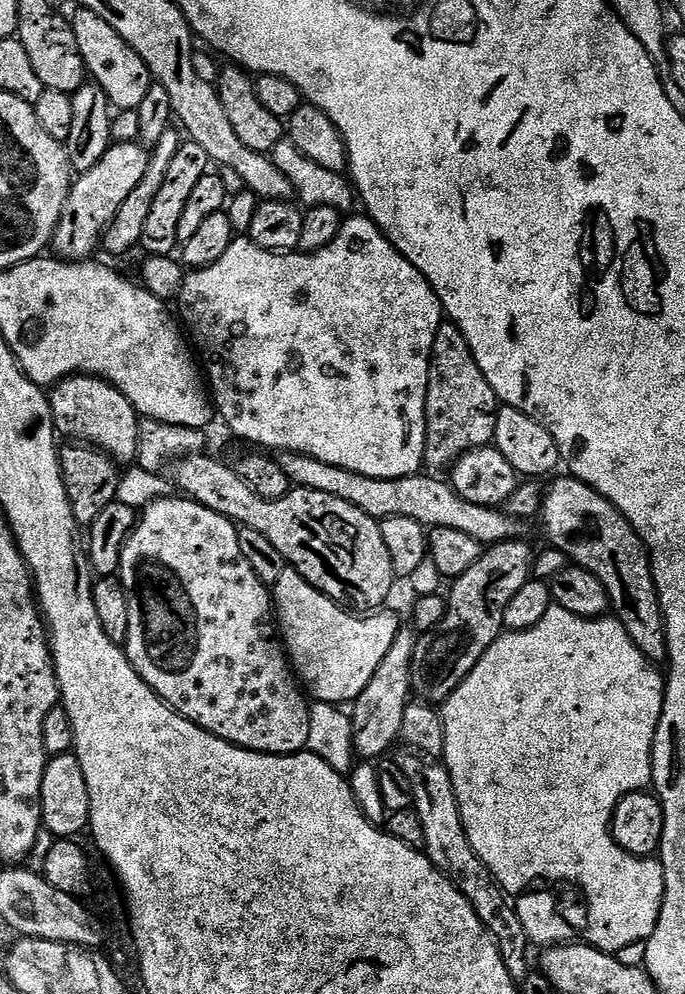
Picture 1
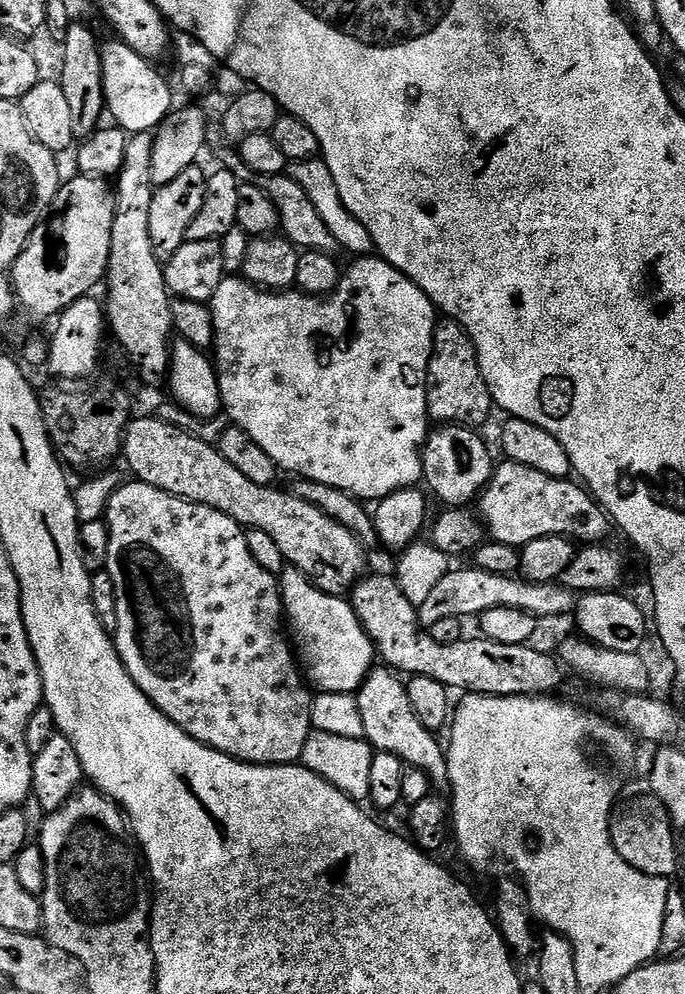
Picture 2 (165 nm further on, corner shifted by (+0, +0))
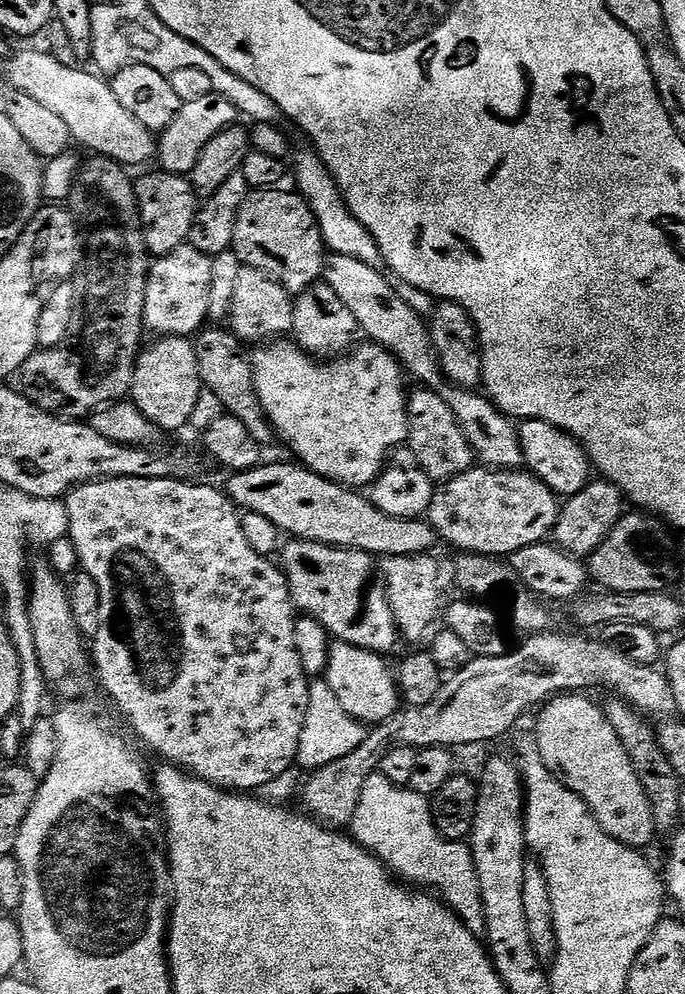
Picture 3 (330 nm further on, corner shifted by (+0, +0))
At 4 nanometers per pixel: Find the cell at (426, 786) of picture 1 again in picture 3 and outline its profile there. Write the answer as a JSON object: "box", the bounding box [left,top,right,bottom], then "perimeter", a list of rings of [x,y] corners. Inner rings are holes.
{"box":[323,640,402,726],"perimeter":[[[336,640],[328,650],[328,665],[324,668],[323,679],[328,681],[330,690],[334,690],[334,698],[342,710],[365,726],[381,724],[402,707],[397,673],[393,669],[391,672],[384,660],[387,659],[381,653],[362,650],[341,640]]]}

